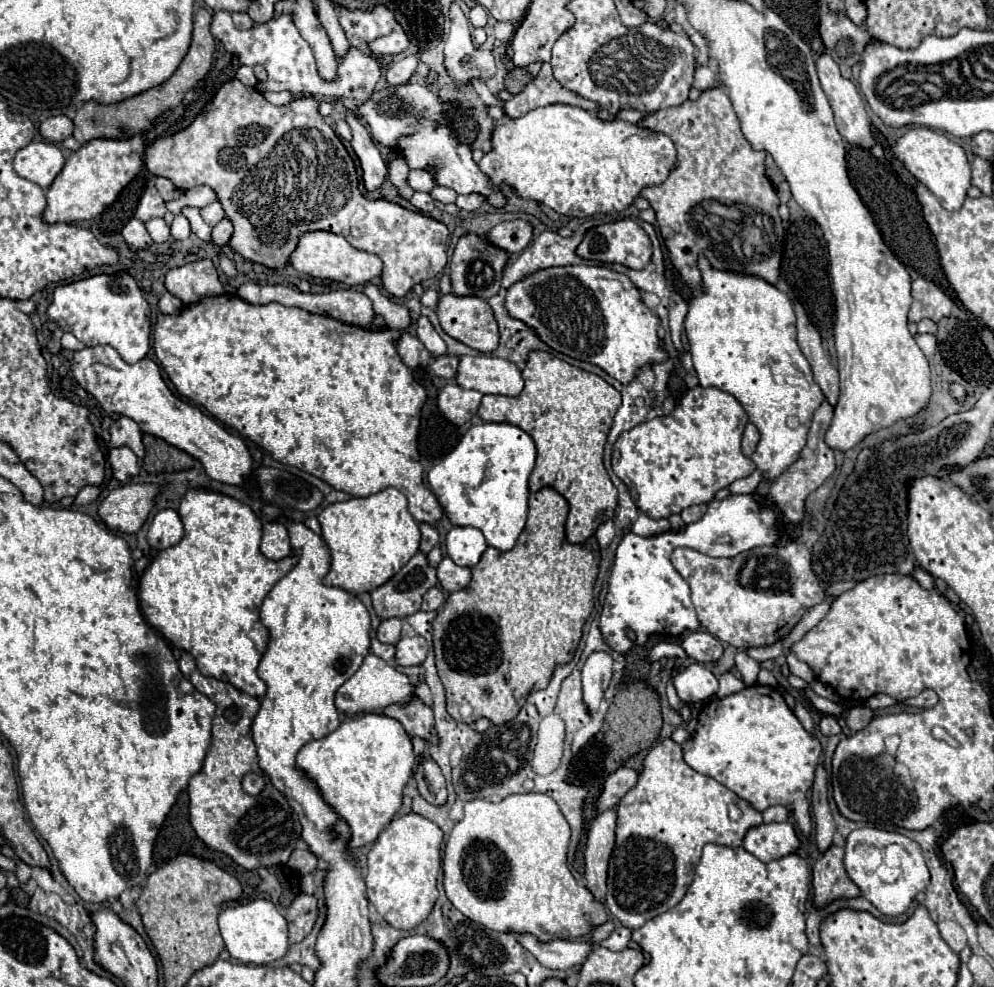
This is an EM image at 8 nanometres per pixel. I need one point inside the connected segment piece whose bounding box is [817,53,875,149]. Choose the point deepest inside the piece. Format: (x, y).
(850, 115)

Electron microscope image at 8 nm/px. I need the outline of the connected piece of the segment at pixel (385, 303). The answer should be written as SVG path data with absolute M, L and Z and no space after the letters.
M367 283L365 285L365 295L373 301L373 309L377 315L381 315L385 321L387 321L387 327L389 329L397 329L397 331L403 331L405 327L411 325L411 313L405 305L401 303L393 303L391 299L387 299L385 295L381 295L381 291Z

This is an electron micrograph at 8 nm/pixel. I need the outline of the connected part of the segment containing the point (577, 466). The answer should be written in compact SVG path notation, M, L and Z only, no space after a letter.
M531 351L523 369L525 387L517 397L483 395L477 415L487 423L513 423L527 431L537 445L537 463L529 489L553 487L569 501L567 539L585 543L595 529L615 517L617 489L603 465L603 447L613 417L621 407L621 393L595 373L579 369L547 351Z

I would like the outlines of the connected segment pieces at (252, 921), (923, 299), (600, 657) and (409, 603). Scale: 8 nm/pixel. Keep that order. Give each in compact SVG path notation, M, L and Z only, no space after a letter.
M255 899L245 905L227 907L219 915L219 929L221 937L225 941L227 951L231 957L239 959L241 963L255 963L255 965L267 965L281 957L285 957L289 949L287 939L287 921L277 911L277 907L267 899Z
M923 277L911 283L911 295L913 295L913 303L909 309L909 319L915 323L921 321L923 317L939 321L943 317L953 317L955 312L960 312L960 321L966 317L965 311L949 299L935 283Z
M593 651L583 665L583 699L591 713L599 711L603 691L613 677L613 657L607 651Z
M415 553L409 563L405 567L401 567L387 583L379 585L377 589L371 591L371 599L373 599L373 609L377 613L379 619L391 619L391 617L397 617L397 619L405 619L413 613L419 611L421 607L421 599L423 595L437 585L437 571L435 567L431 567L427 563L427 557L421 555L421 553Z

